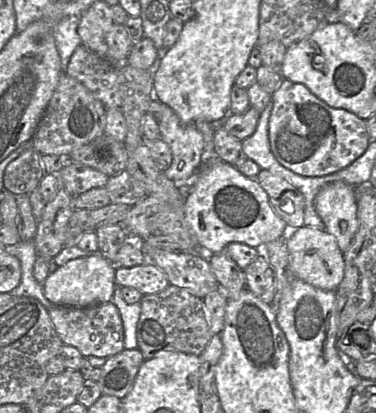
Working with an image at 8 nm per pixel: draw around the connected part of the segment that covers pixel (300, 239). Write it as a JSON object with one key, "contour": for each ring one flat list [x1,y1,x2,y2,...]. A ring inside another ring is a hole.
{"contour":[[302,226,287,240,290,268,294,276,318,289,336,291,344,277,344,253,325,230]]}

